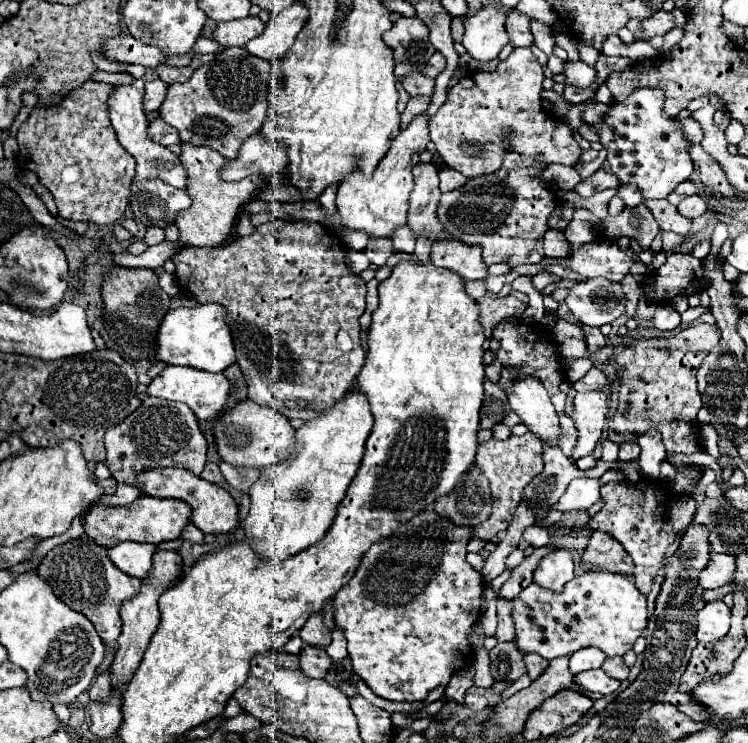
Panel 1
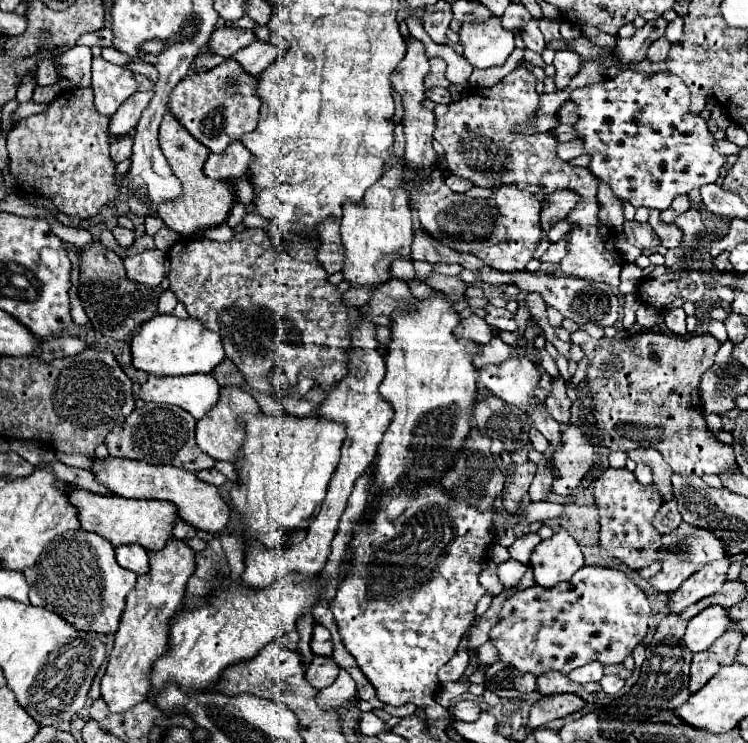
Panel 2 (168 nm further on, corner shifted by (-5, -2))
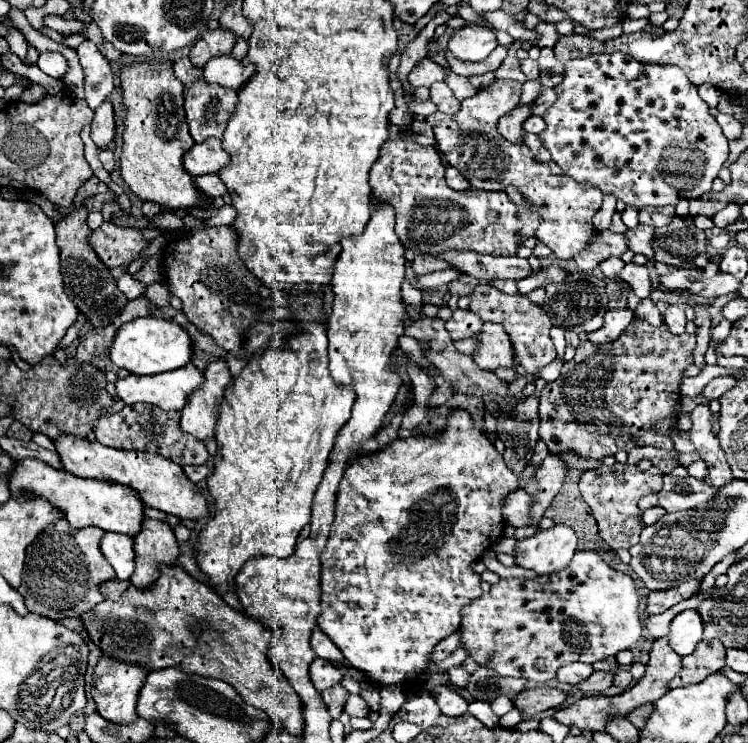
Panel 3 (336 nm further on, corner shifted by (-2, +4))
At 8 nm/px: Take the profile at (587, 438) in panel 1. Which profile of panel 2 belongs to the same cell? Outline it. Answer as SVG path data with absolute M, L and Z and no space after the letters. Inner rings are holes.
M574 425L562 433L560 443L562 447L552 453L556 477L552 483L552 493L570 495L594 465L596 447L590 445L590 439Z

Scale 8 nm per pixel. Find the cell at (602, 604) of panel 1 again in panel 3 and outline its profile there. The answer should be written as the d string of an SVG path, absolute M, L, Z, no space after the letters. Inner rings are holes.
M579 551L569 569L563 569L561 573L535 579L501 579L489 593L481 595L465 609L461 631L463 645L479 665L493 667L503 677L525 677L529 681L545 683L551 681L563 665L575 661L603 661L633 647L641 637L639 591L629 575L611 569L595 551Z

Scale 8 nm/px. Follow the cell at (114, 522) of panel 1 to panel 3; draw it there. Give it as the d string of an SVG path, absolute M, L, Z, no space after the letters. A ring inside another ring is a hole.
M25 459L17 463L17 477L13 477L13 495L19 489L29 491L33 495L45 495L51 503L55 503L67 515L67 521L69 525L73 525L73 529L95 525L105 531L135 537L141 531L141 523L145 519L143 501L137 491L125 485L113 485L107 481L81 479L73 473L53 469L47 463L37 461L37 459Z

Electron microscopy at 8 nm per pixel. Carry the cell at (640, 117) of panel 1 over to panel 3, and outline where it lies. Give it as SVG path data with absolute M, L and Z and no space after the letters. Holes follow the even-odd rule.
M599 53L599 55L587 55L587 57L581 57L581 59L575 59L575 61L569 61L565 63L565 77L563 81L555 87L557 91L557 101L555 105L545 113L545 123L547 123L547 129L539 135L541 141L545 143L545 147L549 149L553 161L557 161L561 165L561 169L565 171L565 175L577 179L577 181L587 181L591 183L593 187L601 189L603 193L613 193L617 199L625 201L627 205L635 205L635 207L665 207L665 205L677 205L677 201L681 197L687 197L687 199L695 199L695 197L701 197L705 195L707 191L711 191L711 183L713 179L719 175L719 169L723 167L727 155L729 155L729 147L727 147L727 137L721 133L721 127L717 125L715 117L711 115L709 111L709 105L697 95L697 87L687 79L687 75L683 73L681 67L677 65L661 65L661 63L641 63L637 59L633 59L631 55L627 53ZM679 155L679 167L689 167L689 177L685 175L671 175L671 173L665 173L661 171L661 165L665 161L669 161L671 157Z

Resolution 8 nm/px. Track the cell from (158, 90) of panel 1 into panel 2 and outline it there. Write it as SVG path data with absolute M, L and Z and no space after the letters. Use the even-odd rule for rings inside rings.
M136 91L134 95L130 95L126 99L126 103L120 105L116 115L110 117L110 123L108 123L110 137L124 137L124 135L128 135L136 127L142 111L148 107L150 99L152 99L152 91L146 91L146 93Z

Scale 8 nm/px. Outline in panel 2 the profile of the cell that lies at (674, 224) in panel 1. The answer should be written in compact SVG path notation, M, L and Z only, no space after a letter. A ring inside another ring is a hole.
M652 209L650 211L650 217L648 217L648 223L652 225L656 237L660 239L660 243L666 247L666 249L674 249L680 245L682 241L682 235L680 235L680 229L676 225L666 225L660 221L660 211Z

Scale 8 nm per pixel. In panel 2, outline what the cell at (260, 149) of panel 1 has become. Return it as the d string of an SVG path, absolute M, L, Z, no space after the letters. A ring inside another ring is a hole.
M236 141L228 145L228 151L224 151L224 155L208 155L204 163L204 175L220 181L244 177L248 173L250 161L252 155L248 153L248 149L240 141Z

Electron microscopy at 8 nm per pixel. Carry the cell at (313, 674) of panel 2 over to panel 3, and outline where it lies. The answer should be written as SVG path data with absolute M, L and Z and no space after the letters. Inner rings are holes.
M319 657L313 659L313 663L309 667L309 675L311 675L311 681L313 681L317 691L329 689L331 685L335 685L335 683L339 683L343 679L341 671L333 663L329 663L325 659L319 659Z

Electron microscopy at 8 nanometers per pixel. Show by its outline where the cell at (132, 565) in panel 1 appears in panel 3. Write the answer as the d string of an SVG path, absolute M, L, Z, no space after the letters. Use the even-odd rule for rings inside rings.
M105 533L101 541L101 551L117 573L117 579L127 581L135 569L133 539L121 533Z

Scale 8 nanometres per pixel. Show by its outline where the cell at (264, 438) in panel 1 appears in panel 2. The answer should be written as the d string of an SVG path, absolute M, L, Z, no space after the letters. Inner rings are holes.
M222 387L220 389L220 403L216 403L216 407L212 407L212 411L208 411L208 415L204 415L204 419L196 421L196 443L198 447L210 455L216 461L236 461L242 453L242 441L244 441L244 423L240 421L240 415L244 413L258 413L260 407L254 401L254 397L240 389L240 387Z

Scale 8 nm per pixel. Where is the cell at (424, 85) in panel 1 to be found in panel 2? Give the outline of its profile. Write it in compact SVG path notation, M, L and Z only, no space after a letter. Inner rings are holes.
M442 87L440 89L428 89L426 97L432 99L434 103L442 103L442 105L450 105L452 103L452 97L450 97L448 89L442 89Z

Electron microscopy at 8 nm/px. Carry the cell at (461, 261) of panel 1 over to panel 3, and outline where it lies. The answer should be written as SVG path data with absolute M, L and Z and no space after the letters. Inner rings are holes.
M415 255L411 259L411 265L413 265L413 271L417 275L427 275L427 273L433 273L433 271L441 271L441 269L447 269L449 265L437 257L437 255Z

